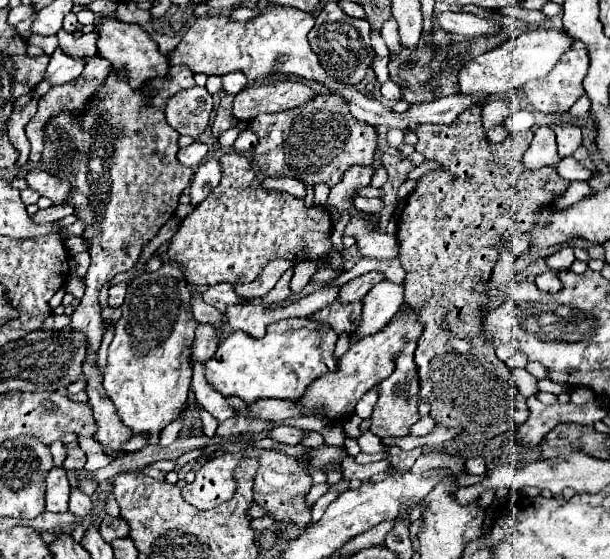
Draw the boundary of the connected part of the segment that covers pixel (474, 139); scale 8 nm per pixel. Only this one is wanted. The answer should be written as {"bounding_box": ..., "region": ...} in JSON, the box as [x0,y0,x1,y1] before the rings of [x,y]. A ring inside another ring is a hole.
{"bounding_box":[396,107,570,443],"region":[[[468,107],[450,125],[412,125],[410,131],[418,137],[414,145],[416,151],[442,165],[442,169],[434,169],[418,177],[416,189],[408,197],[400,215],[396,235],[400,261],[406,269],[406,305],[412,309],[420,307],[420,321],[426,327],[418,339],[414,357],[420,375],[420,399],[430,403],[430,415],[436,423],[462,429],[462,443],[486,443],[496,435],[516,431],[530,413],[526,397],[522,397],[520,391],[516,395],[516,383],[510,369],[494,355],[494,345],[484,337],[484,309],[488,301],[482,283],[490,279],[500,255],[502,239],[510,239],[514,227],[520,233],[528,231],[538,221],[538,213],[548,205],[552,207],[554,201],[566,193],[570,181],[562,179],[554,165],[526,169],[522,163],[526,147],[518,149],[514,147],[514,141],[498,145],[488,141],[482,127],[482,107]],[[454,339],[468,339],[468,351],[458,351],[452,345]]]}

